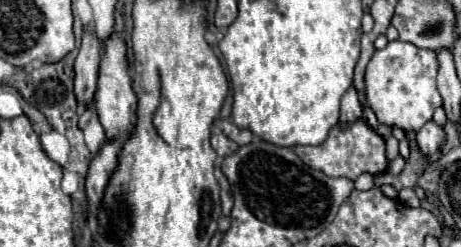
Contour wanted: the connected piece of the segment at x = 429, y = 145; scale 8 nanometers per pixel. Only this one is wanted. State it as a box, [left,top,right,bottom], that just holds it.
[417,121,445,155]

